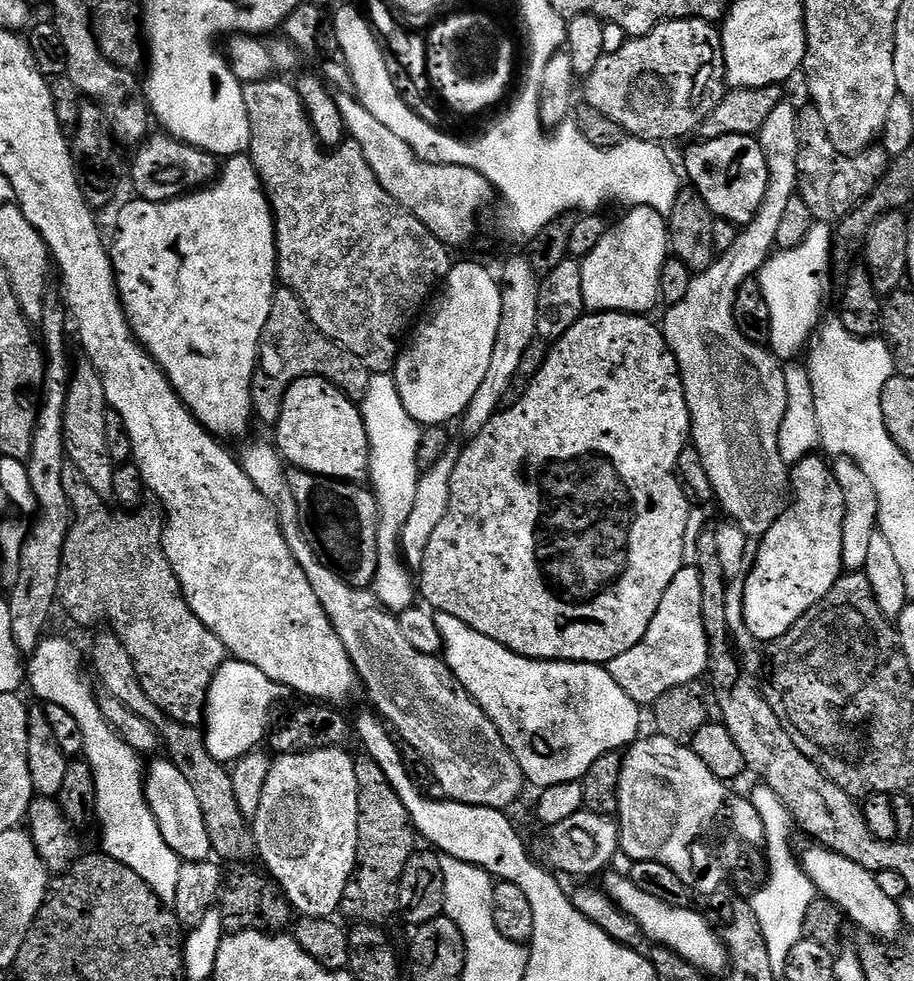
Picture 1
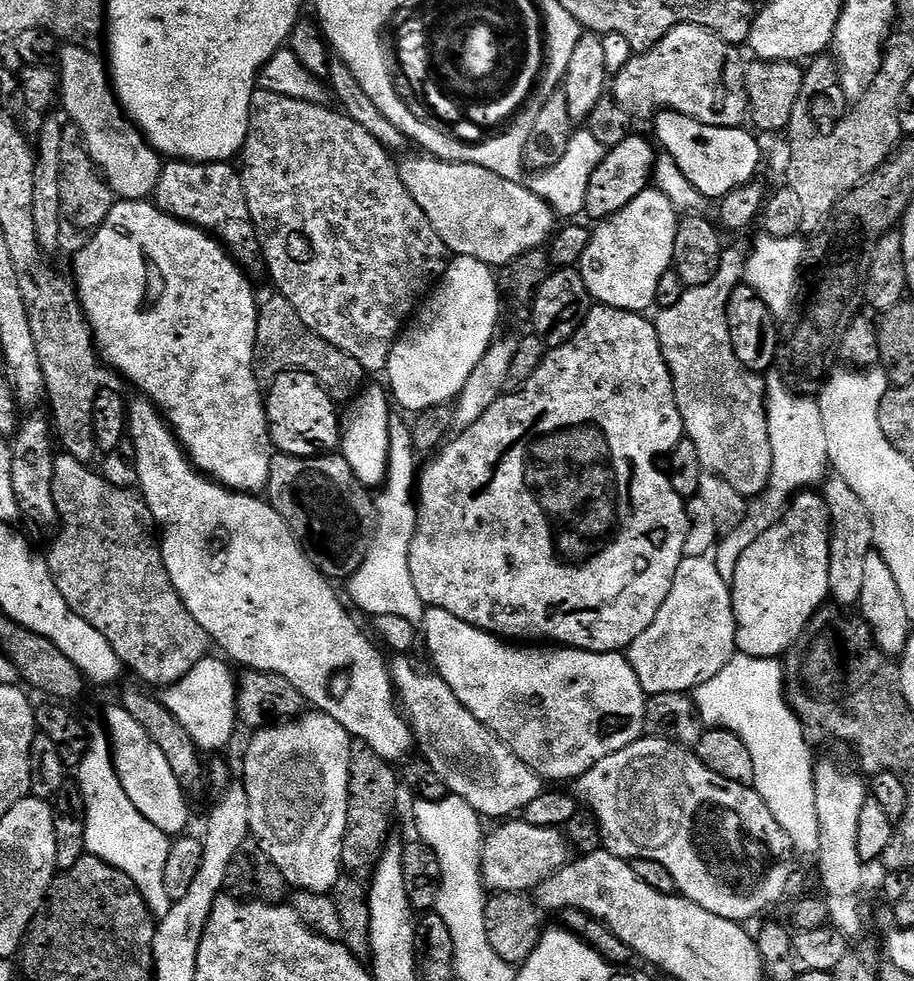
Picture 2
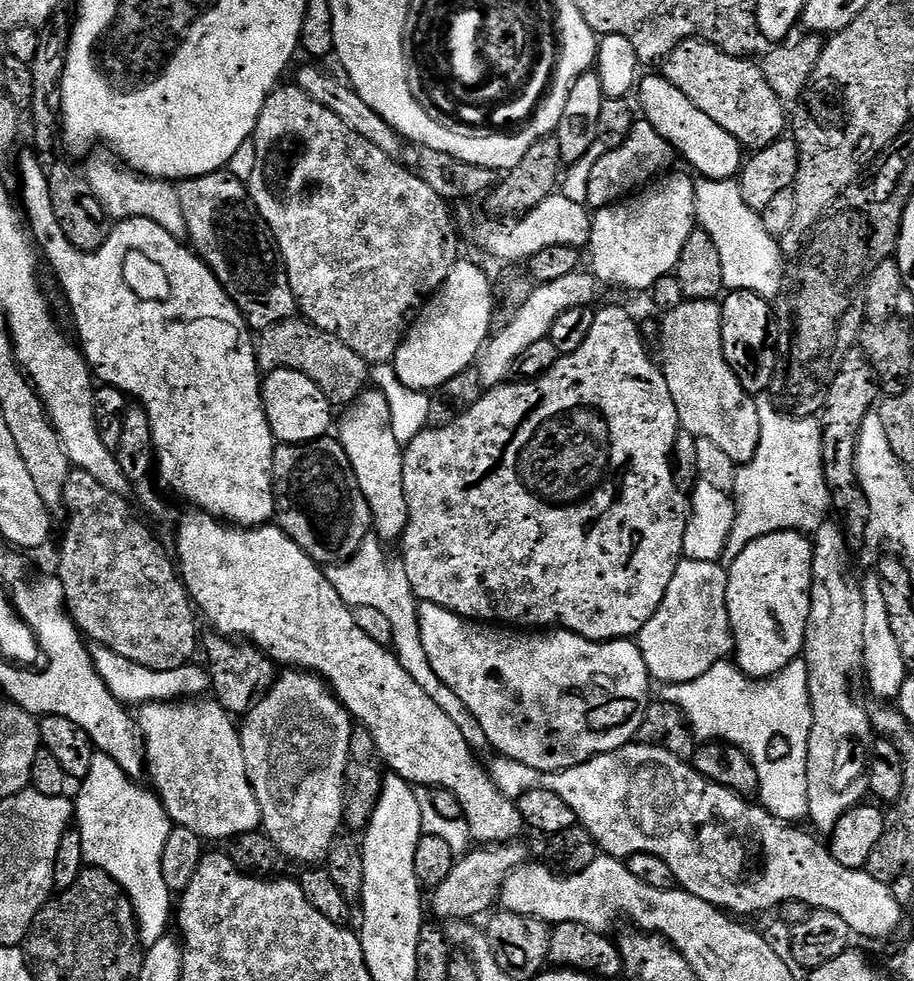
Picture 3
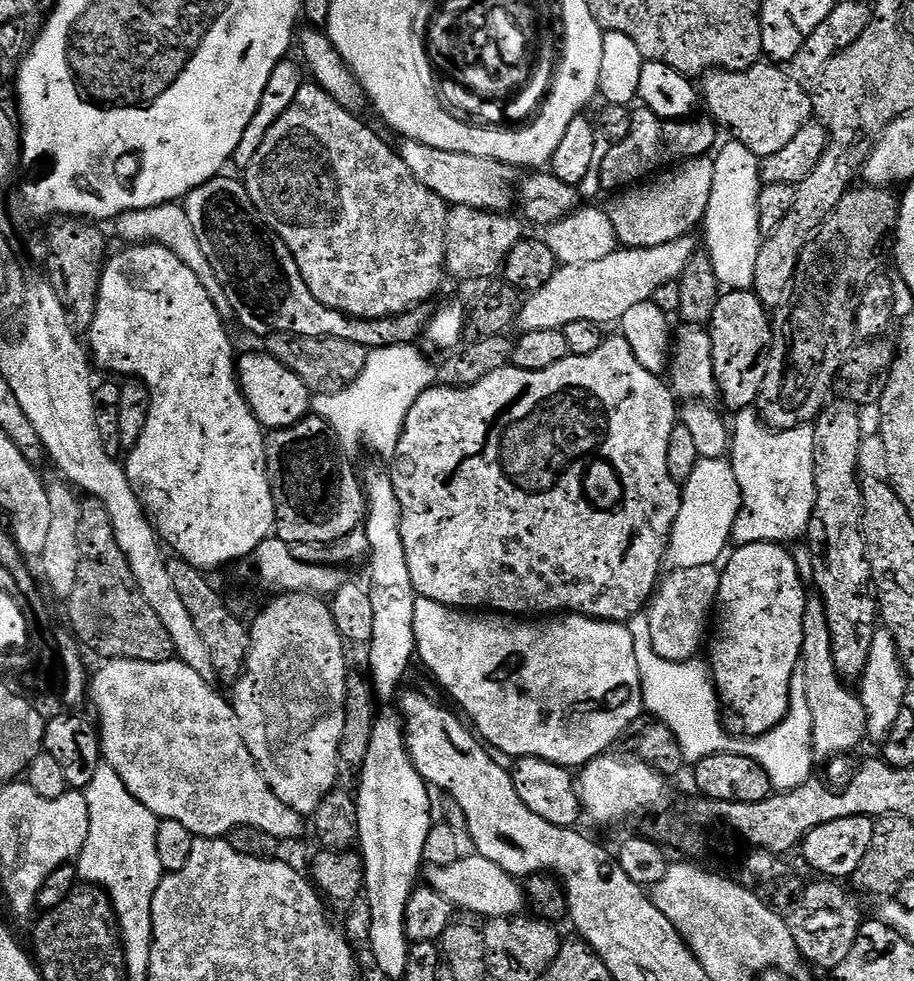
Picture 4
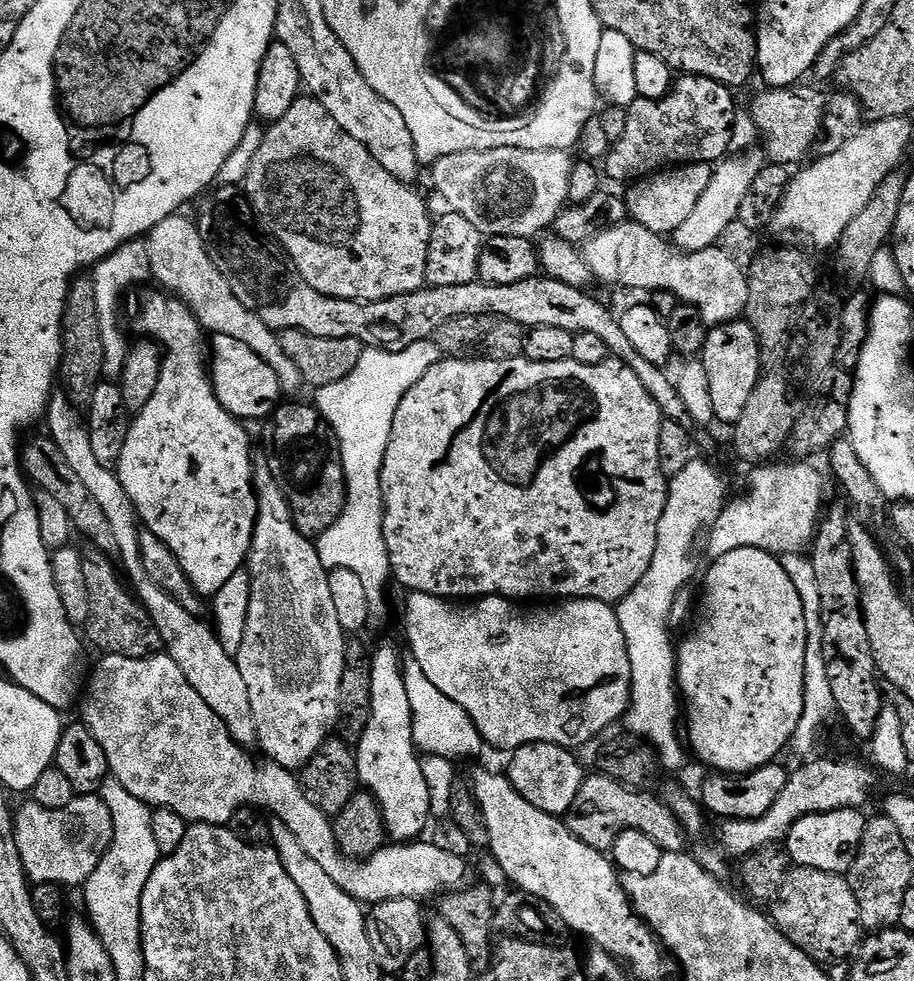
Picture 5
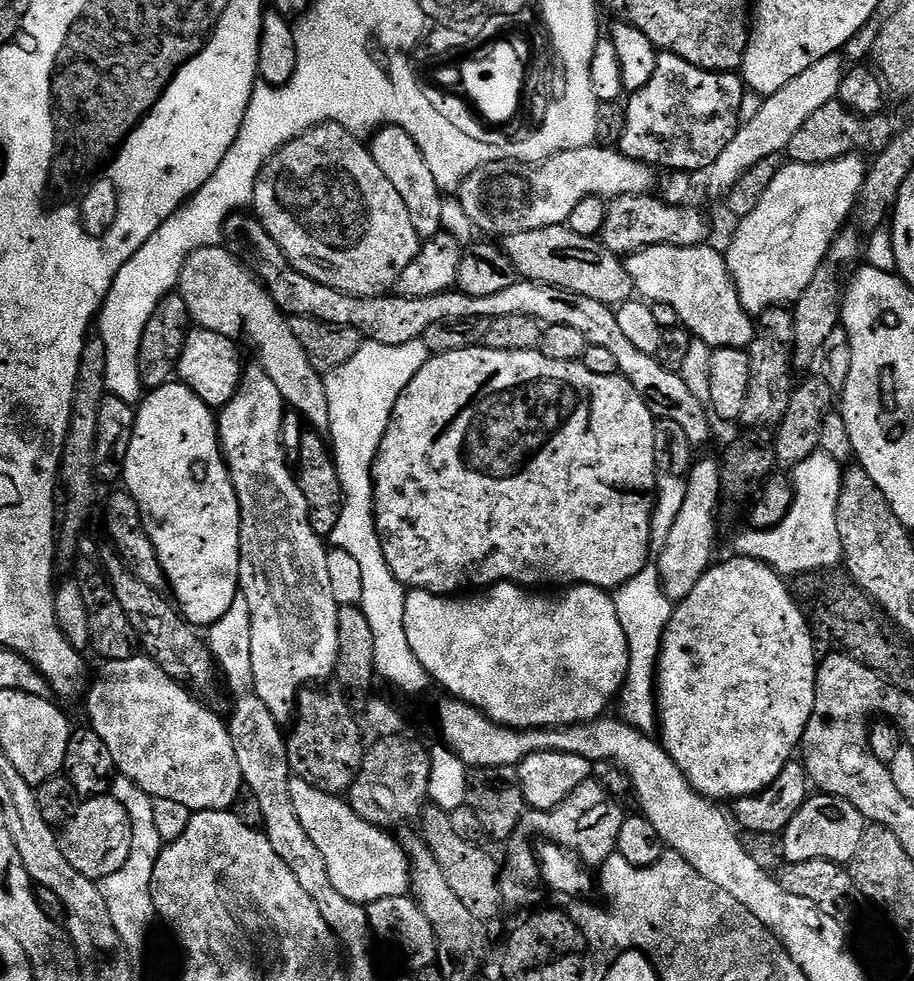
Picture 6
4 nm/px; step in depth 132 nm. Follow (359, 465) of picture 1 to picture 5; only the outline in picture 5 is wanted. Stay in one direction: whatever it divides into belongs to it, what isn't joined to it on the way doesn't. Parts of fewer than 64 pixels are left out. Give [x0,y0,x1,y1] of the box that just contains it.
[210,334,282,422]

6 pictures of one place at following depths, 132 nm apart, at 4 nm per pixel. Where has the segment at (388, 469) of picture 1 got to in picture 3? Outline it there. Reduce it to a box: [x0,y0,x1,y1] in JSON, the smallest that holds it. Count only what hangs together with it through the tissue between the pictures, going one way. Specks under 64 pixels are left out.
[327,534,489,750]

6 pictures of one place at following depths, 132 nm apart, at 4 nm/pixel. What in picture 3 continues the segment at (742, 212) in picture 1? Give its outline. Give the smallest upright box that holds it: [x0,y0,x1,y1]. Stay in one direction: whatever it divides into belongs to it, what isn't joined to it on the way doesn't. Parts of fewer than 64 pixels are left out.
[638,75,742,179]

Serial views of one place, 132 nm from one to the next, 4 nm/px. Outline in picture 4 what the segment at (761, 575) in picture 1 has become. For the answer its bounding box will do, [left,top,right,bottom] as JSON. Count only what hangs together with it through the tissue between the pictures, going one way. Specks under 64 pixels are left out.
[707,544,808,736]

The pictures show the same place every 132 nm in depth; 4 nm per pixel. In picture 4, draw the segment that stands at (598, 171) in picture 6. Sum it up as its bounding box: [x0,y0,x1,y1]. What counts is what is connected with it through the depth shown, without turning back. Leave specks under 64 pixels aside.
[398,139,518,213]

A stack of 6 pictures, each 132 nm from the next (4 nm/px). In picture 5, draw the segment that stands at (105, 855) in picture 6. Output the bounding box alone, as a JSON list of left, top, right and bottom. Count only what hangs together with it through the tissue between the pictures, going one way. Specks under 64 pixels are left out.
[14,795,114,886]

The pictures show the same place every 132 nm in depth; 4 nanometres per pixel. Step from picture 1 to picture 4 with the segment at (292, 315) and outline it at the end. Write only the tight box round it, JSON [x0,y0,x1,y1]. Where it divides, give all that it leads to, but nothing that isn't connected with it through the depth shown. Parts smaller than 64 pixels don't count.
[266,332,369,396]

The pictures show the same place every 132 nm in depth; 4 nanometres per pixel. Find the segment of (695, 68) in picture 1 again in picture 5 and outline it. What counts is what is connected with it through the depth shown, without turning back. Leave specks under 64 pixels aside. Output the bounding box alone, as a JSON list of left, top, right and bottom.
[750,87,828,165]

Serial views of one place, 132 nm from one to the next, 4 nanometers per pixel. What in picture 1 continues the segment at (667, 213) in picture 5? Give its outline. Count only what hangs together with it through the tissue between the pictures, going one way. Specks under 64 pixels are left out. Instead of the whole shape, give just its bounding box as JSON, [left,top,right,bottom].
[580,208,670,314]

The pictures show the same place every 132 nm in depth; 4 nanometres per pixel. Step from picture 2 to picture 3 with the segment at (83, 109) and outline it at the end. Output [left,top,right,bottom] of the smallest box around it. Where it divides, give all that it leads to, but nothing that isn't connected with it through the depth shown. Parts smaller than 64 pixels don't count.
[86,156,187,238]

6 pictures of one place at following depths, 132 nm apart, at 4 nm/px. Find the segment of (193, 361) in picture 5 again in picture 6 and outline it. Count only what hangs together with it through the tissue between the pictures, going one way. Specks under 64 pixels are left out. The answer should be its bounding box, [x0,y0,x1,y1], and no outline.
[122,382,240,630]

